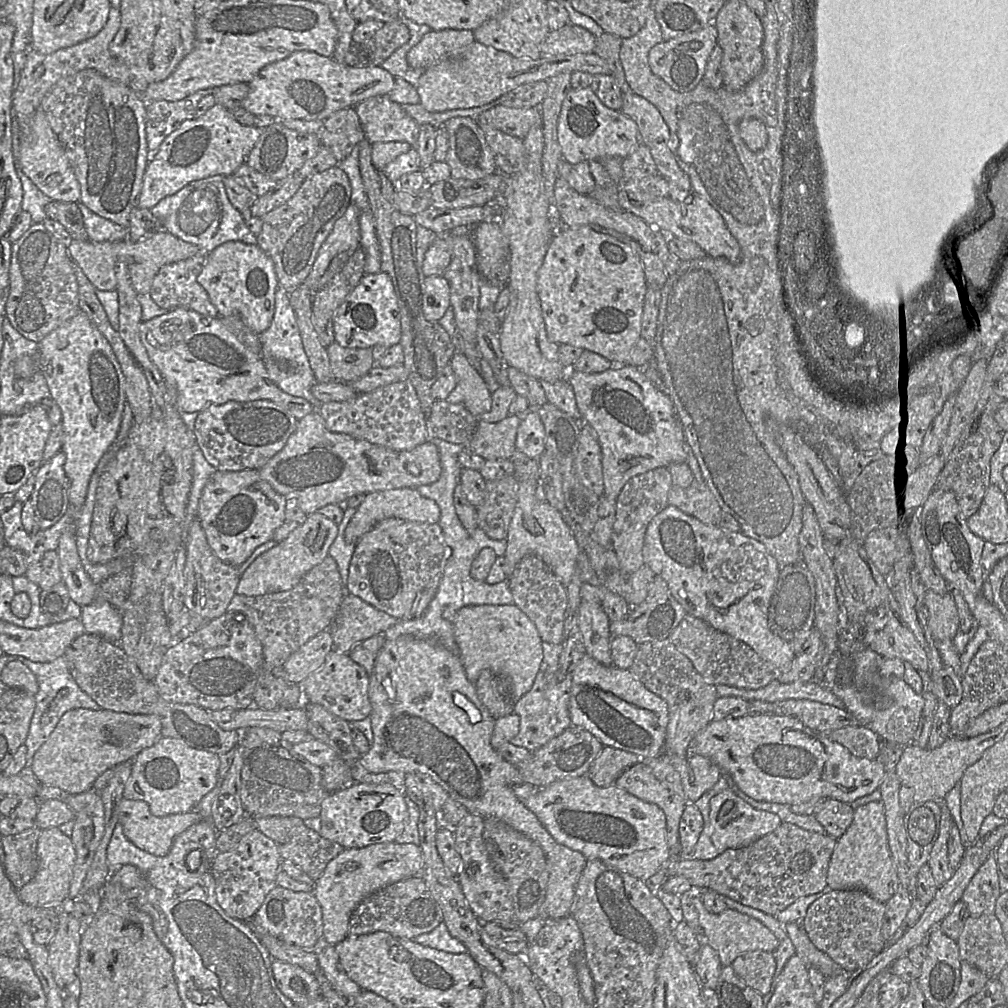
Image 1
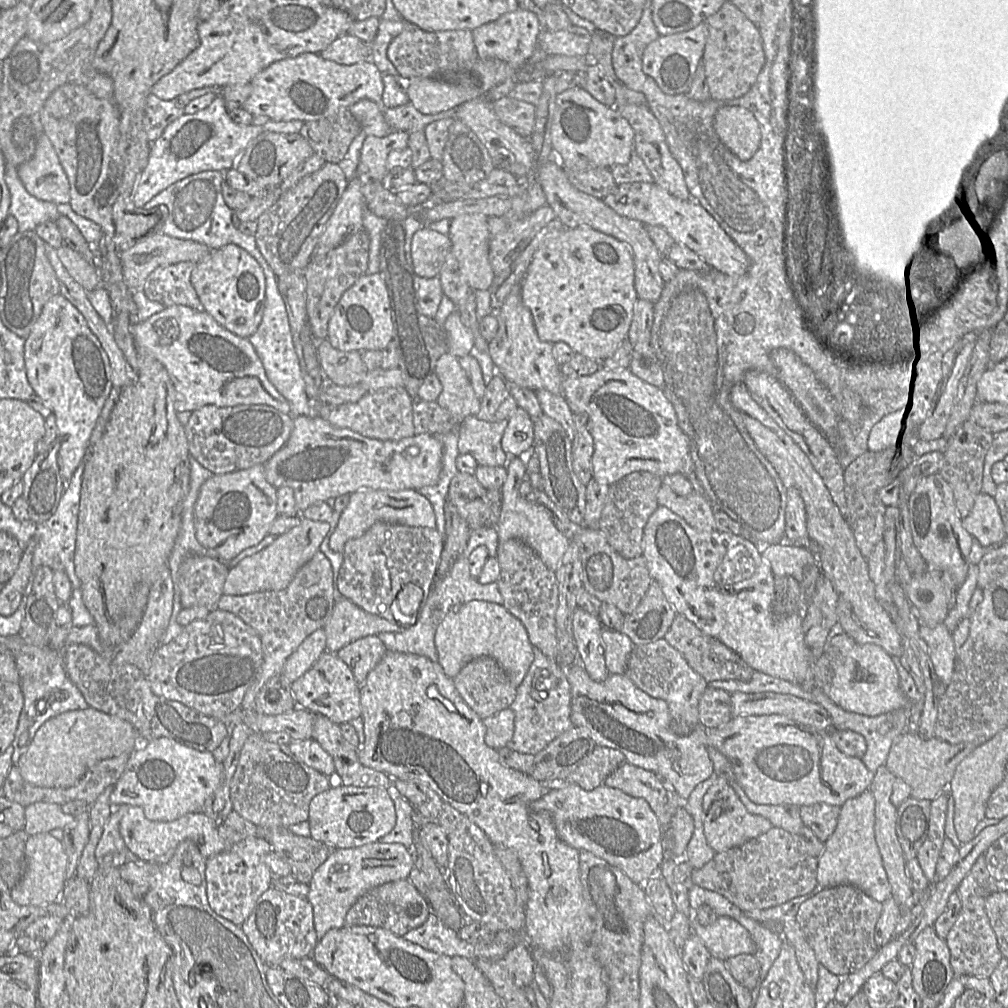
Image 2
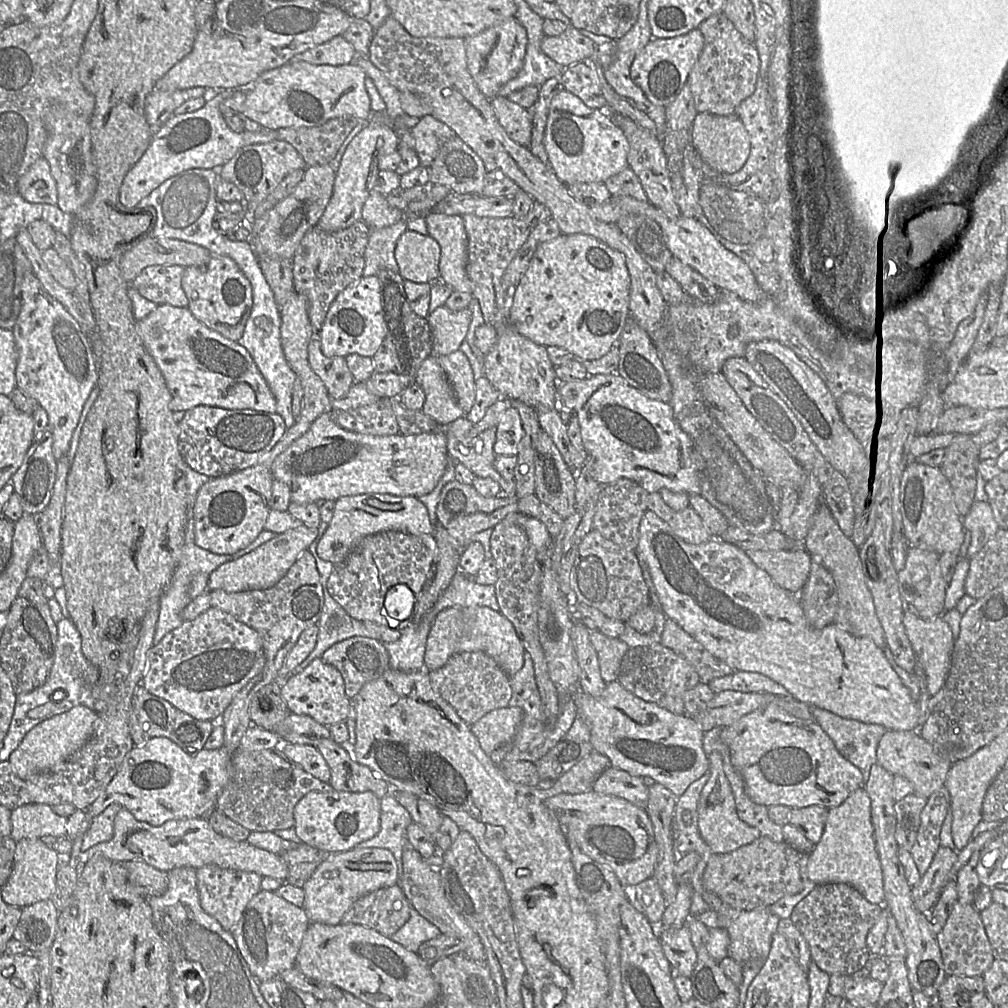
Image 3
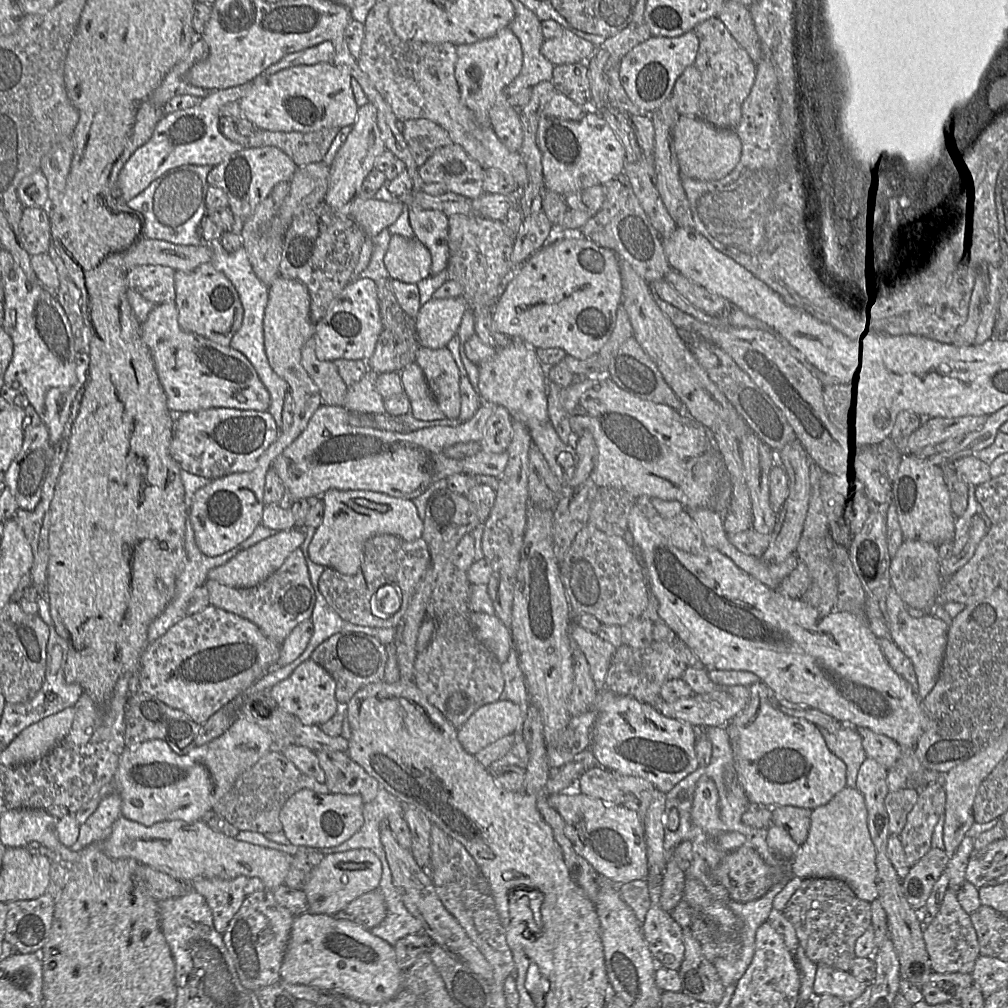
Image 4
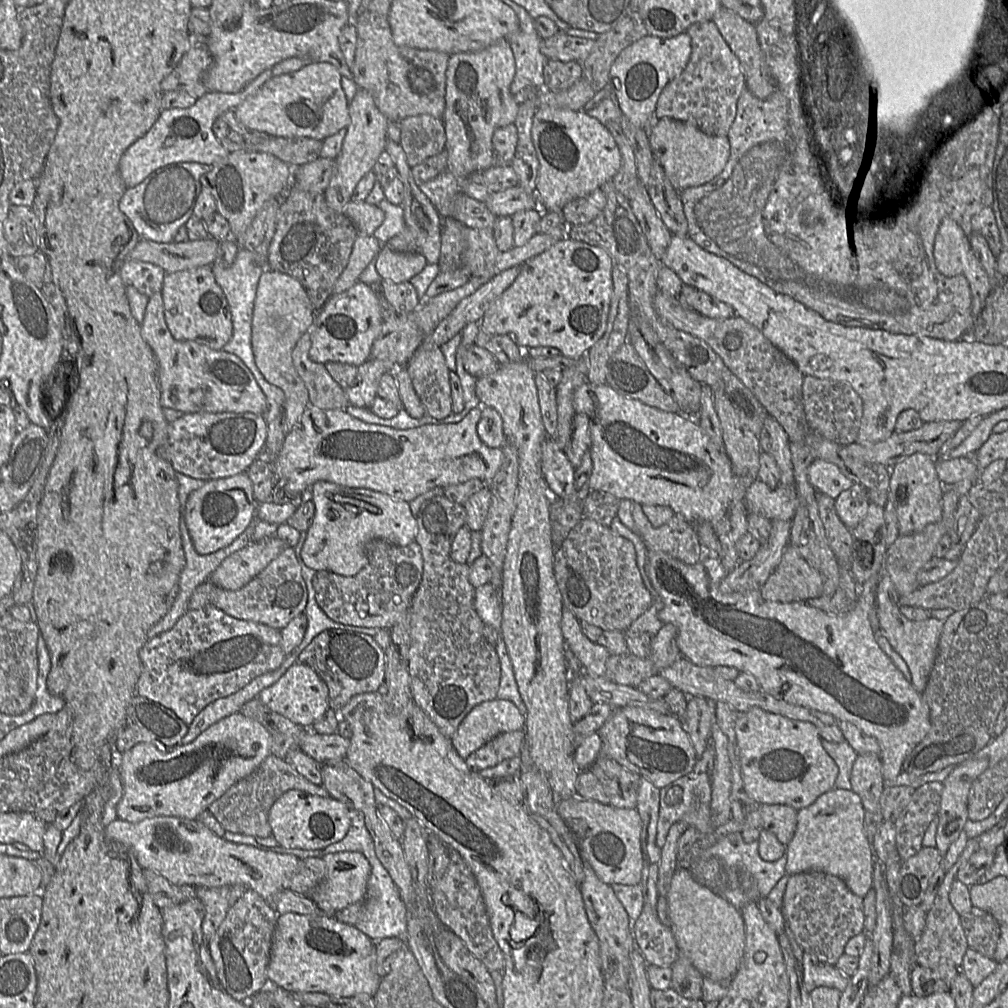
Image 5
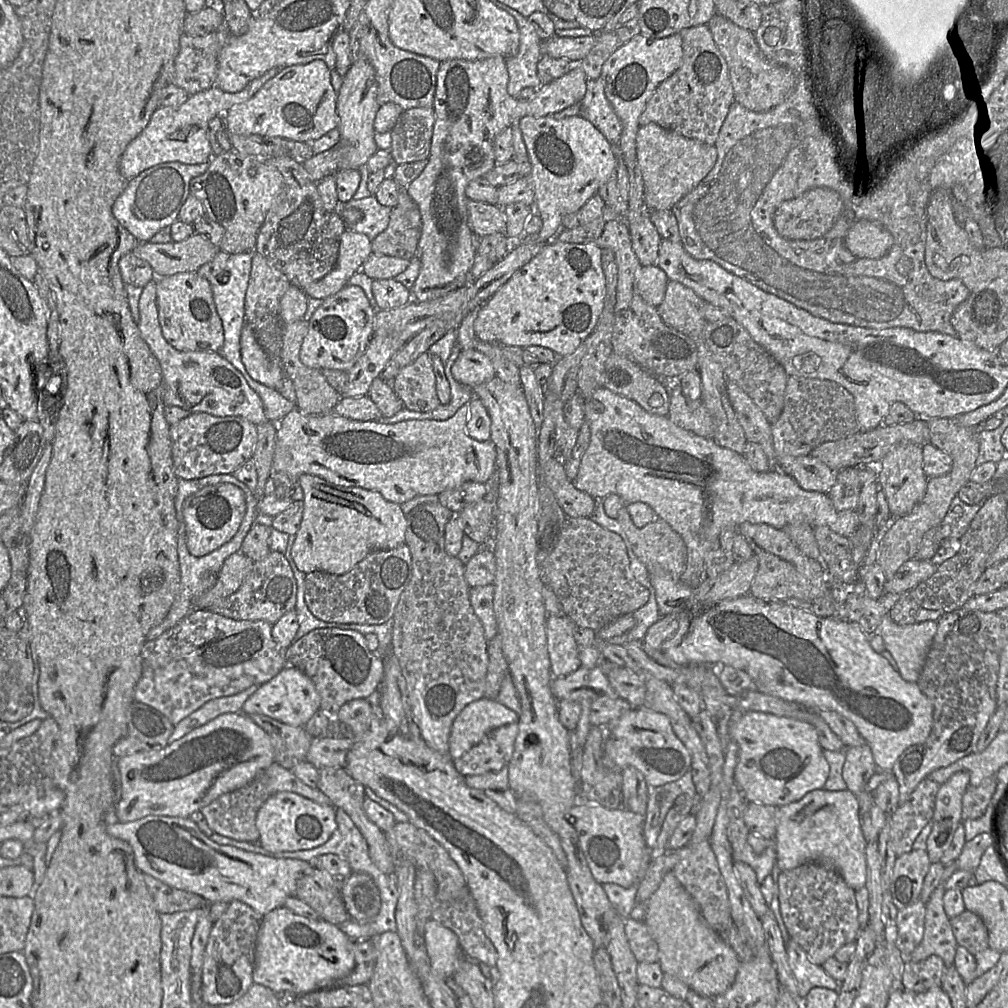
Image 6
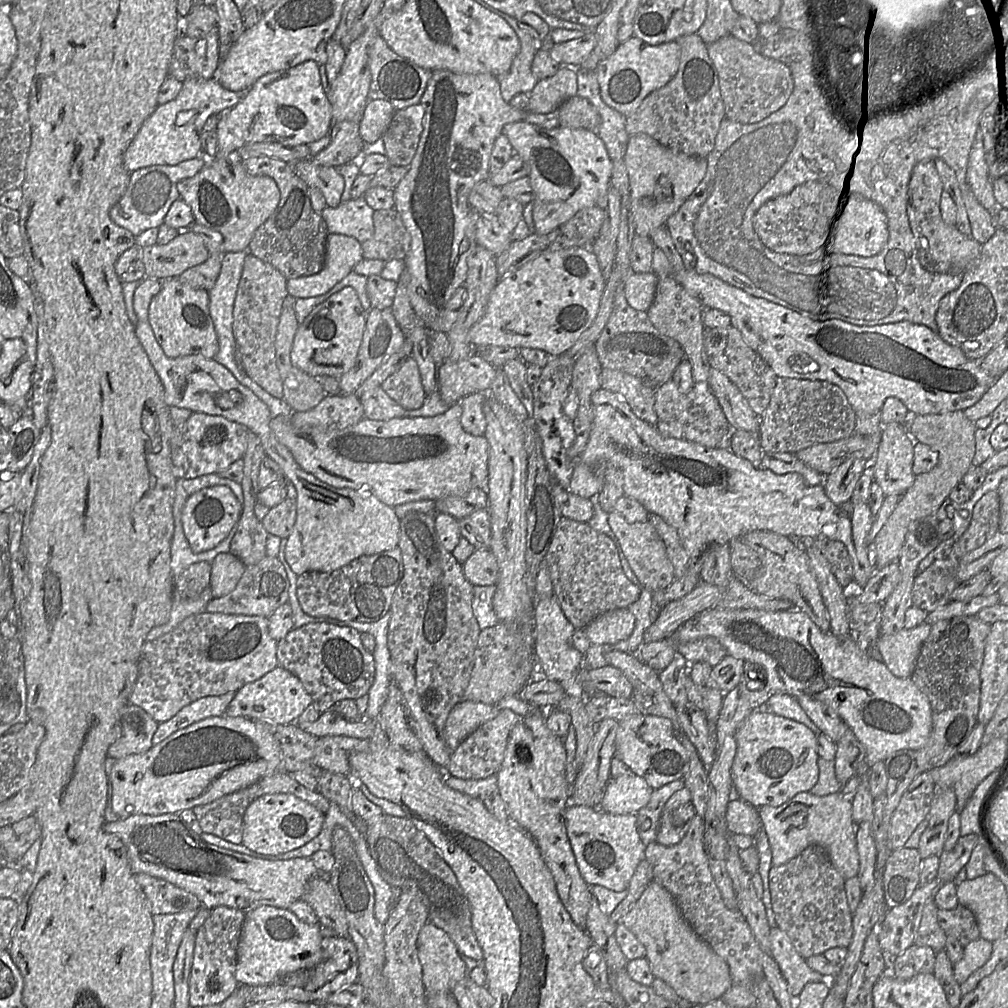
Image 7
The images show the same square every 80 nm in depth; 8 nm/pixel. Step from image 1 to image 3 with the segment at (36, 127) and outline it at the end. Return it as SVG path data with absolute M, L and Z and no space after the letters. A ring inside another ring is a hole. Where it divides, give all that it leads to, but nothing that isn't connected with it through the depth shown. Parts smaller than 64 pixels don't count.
M40 157L18 179L16 192L33 204L57 203L56 182L45 158Z

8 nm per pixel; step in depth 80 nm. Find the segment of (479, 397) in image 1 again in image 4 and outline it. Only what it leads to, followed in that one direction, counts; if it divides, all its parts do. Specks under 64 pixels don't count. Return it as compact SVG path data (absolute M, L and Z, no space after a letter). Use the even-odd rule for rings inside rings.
M417 363L409 364L399 374L403 392L410 400L410 414L414 418L421 421L446 418L431 393L422 369Z

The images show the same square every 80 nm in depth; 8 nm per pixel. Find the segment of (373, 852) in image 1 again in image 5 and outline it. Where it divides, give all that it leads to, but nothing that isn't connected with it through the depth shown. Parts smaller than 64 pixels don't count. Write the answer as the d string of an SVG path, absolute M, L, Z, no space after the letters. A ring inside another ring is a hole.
M336 852L327 854L322 859L325 863L324 878L309 897L322 914L334 916L338 911L364 899L371 866L366 857L360 852Z

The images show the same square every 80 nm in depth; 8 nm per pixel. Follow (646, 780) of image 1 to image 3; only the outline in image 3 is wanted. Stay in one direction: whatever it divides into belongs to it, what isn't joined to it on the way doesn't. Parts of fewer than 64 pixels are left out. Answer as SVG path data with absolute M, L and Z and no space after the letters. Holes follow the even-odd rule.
M609 767L595 780L592 790L624 798L645 808L649 799L649 785L643 777L632 776L628 772Z

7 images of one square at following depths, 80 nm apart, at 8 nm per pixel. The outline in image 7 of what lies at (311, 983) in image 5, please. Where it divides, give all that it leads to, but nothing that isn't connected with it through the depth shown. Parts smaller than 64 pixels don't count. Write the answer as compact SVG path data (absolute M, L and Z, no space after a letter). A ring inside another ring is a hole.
M260 906L246 913L237 948L235 978L240 985L265 986L287 973L314 967L322 959L322 938L323 929L319 923L306 924L287 908Z

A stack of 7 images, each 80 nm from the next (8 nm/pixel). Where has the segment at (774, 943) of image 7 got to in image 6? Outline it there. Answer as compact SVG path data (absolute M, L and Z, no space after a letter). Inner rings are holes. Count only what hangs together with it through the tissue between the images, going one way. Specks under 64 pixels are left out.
M776 896L772 900L772 911L785 942L789 966L796 978L800 997L804 998L814 987L838 991L840 982L832 978L821 965L812 963L806 952L795 941L790 940Z

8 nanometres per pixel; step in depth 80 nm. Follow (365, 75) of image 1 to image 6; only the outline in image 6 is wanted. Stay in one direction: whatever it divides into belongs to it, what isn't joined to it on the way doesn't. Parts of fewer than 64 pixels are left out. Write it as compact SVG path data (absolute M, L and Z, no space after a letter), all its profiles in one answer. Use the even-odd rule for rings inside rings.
M321 60L283 68L268 80L250 99L223 114L224 128L229 134L278 137L297 142L313 142L336 129L340 118L337 113L337 91L331 82L331 70Z

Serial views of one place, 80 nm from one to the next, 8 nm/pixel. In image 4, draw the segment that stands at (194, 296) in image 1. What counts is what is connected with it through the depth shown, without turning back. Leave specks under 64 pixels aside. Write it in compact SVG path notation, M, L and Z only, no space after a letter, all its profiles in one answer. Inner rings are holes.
M139 265L127 271L128 288L133 288L153 304L174 302L176 270L162 265Z

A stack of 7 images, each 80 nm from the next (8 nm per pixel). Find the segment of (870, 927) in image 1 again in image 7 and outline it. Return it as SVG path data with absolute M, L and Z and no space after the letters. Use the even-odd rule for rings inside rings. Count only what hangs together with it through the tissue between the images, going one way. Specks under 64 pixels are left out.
M811 845L786 864L772 866L768 880L772 909L777 925L804 959L823 955L826 950L834 947L847 948L850 945L853 936L853 913L847 902L845 879L834 868L822 847Z

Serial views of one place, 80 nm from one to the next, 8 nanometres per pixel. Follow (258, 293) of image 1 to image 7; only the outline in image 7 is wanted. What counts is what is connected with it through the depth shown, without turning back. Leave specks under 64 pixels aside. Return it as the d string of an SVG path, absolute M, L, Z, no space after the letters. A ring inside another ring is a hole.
M177 277L163 280L161 290L150 302L148 319L167 357L201 355L212 359L216 356L219 344L209 312L209 291L185 285Z

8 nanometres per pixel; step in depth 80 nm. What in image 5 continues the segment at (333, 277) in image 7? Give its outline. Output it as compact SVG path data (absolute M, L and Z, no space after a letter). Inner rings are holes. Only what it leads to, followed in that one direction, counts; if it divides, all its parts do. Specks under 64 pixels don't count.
M358 234L348 263L333 286L333 293L341 293L359 280L359 275L375 259L381 242L373 236Z

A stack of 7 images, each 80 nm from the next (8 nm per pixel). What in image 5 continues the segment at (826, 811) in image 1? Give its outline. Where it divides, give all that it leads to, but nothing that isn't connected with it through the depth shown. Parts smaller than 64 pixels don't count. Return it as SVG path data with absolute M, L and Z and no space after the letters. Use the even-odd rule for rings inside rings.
M761 805L762 829L773 833L787 845L793 838L797 826L797 810L786 805Z

